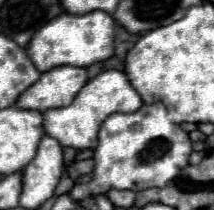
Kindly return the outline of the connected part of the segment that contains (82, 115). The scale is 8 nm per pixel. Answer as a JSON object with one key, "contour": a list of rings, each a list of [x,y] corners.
{"contour":[[[106,70],[96,78],[88,80],[86,86],[76,94],[74,102],[64,108],[52,108],[44,112],[44,130],[52,138],[56,138],[62,146],[72,146],[76,150],[96,148],[98,130],[102,122],[114,112],[134,112],[142,106],[140,94],[132,88],[126,72],[122,70]]]}

